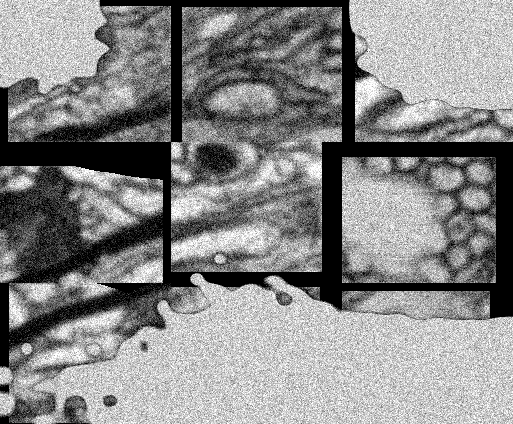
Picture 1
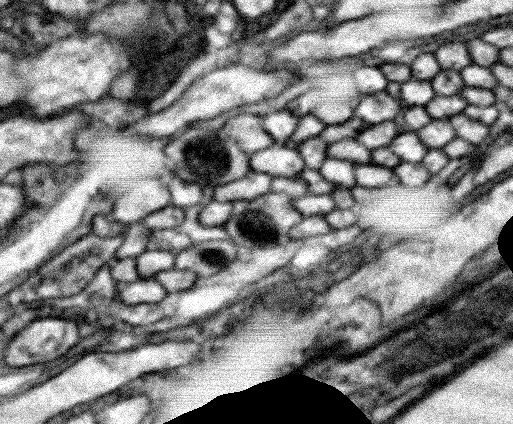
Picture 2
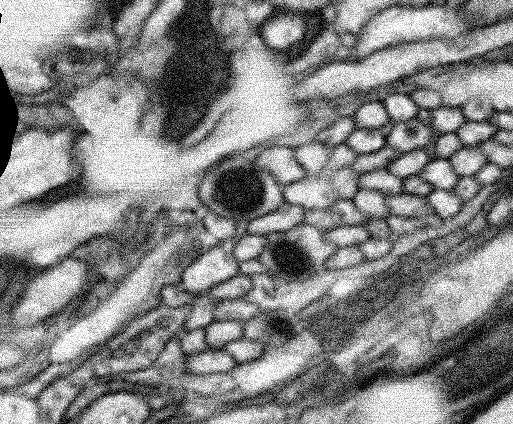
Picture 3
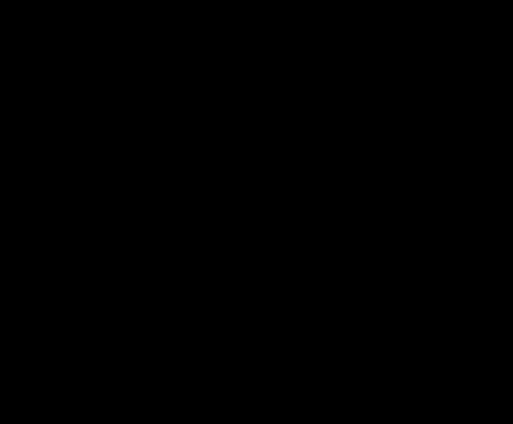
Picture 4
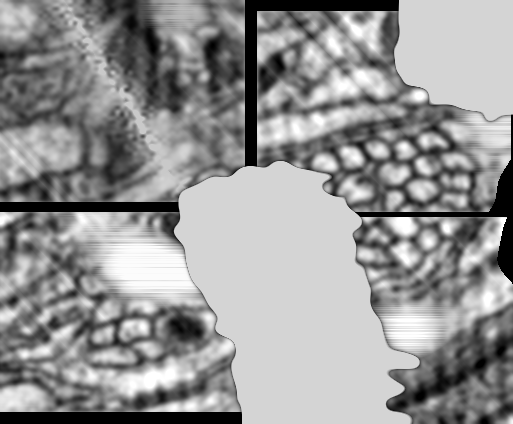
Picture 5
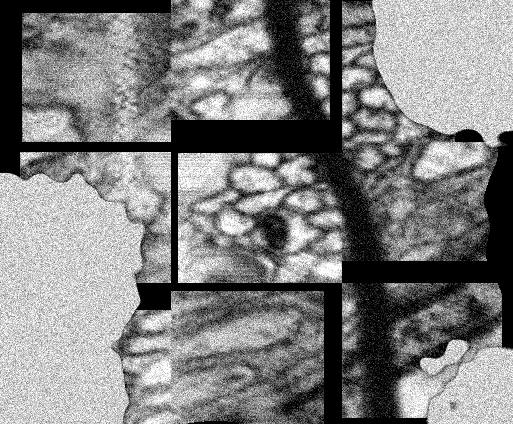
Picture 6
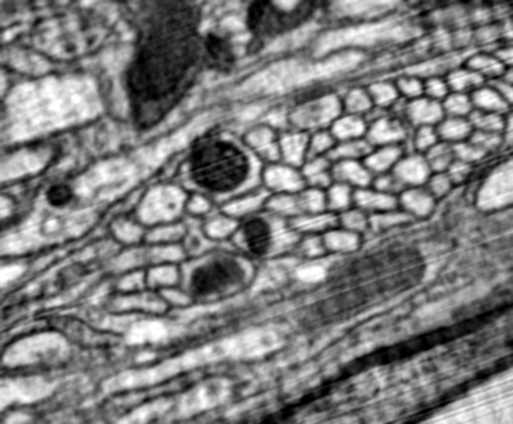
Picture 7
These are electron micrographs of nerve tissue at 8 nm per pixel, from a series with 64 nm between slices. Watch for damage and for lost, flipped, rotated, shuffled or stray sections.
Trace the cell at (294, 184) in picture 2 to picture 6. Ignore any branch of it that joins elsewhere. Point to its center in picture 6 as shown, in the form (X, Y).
(304, 201)

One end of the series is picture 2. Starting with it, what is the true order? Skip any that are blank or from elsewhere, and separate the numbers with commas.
2, 3, 5, 1, 7, 6

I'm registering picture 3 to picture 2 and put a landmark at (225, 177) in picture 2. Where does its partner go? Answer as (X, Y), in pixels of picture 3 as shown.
(260, 210)

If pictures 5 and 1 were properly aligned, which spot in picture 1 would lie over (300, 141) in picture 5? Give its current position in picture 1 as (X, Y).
(38, 398)

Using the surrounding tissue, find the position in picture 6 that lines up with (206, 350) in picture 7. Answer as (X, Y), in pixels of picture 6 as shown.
(188, 346)

